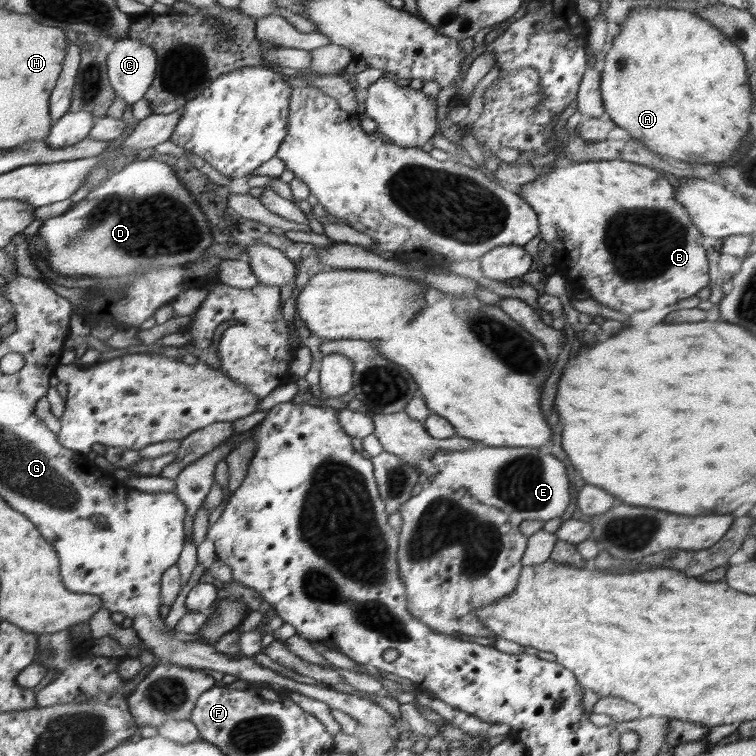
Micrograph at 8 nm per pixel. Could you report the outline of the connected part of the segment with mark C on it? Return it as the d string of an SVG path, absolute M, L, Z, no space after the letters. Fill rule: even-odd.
M120 38L107 56L107 75L116 96L133 104L142 99L156 74L156 52L140 40Z

